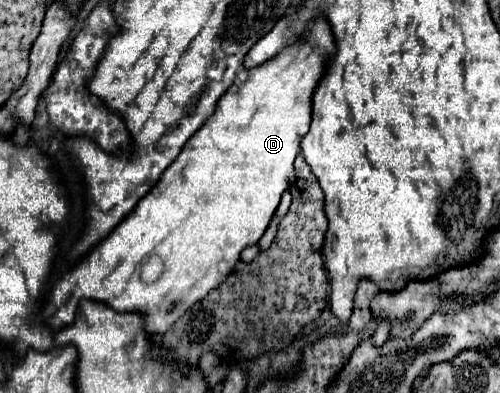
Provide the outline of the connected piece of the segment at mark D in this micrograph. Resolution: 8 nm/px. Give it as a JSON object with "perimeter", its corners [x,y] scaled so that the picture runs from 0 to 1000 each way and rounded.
{"perimeter":[[[634,43],[622,53],[618,84],[586,120],[566,125],[562,140],[550,140],[542,155],[506,176],[482,170],[466,216],[434,257],[430,288],[374,359],[314,471],[102,735],[86,791],[94,827],[106,837],[138,827],[158,766],[190,761],[242,796],[266,786],[286,791],[294,812],[294,847],[314,858],[326,852],[382,776],[442,725],[478,664],[482,639],[522,608],[566,486],[578,481],[590,455],[586,410],[602,384],[602,354],[614,344],[622,318],[622,242],[650,181],[654,150],[666,135],[670,115],[662,69],[646,43]]]}

